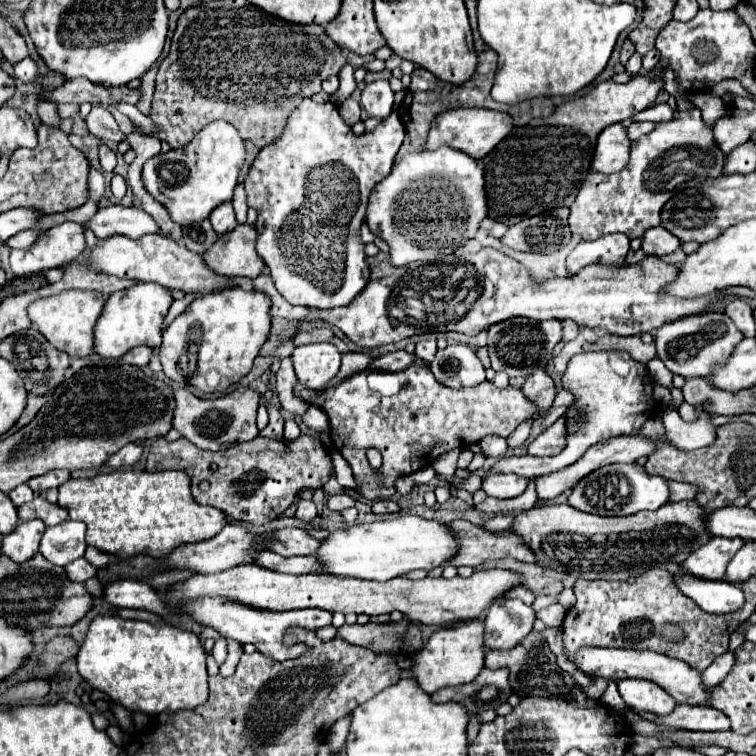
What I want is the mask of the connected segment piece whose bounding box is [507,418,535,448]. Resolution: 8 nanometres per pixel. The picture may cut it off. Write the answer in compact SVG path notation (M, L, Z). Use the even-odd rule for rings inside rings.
M527 418L509 438L507 438L507 442L509 442L509 446L511 448L515 448L515 446L521 446L525 440L527 440L527 436L529 436L529 430L531 430L531 424L533 424L533 420L535 418Z

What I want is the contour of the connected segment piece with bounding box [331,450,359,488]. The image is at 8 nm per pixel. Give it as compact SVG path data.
M337 450L331 452L331 460L333 460L333 472L335 472L337 482L339 482L343 488L357 488L359 482L357 482L357 478L353 476L353 472L351 472L347 460L345 460Z

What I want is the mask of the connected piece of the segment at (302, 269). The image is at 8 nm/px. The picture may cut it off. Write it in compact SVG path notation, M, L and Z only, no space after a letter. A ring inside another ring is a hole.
M307 98L287 118L283 134L257 154L245 178L247 202L259 212L255 222L259 234L257 252L269 266L277 290L289 304L319 310L341 308L349 306L367 286L369 266L359 228L367 216L369 196L373 188L389 176L403 138L405 128L397 112L393 112L387 122L377 124L375 130L355 138L351 128L341 120L335 104L317 104Z

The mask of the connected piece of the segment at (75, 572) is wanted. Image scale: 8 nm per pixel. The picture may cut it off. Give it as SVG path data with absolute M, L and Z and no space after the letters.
M79 558L79 560L71 562L69 566L65 566L65 570L67 570L67 576L73 582L87 582L89 578L97 576L97 568L91 562L87 562L85 558Z

